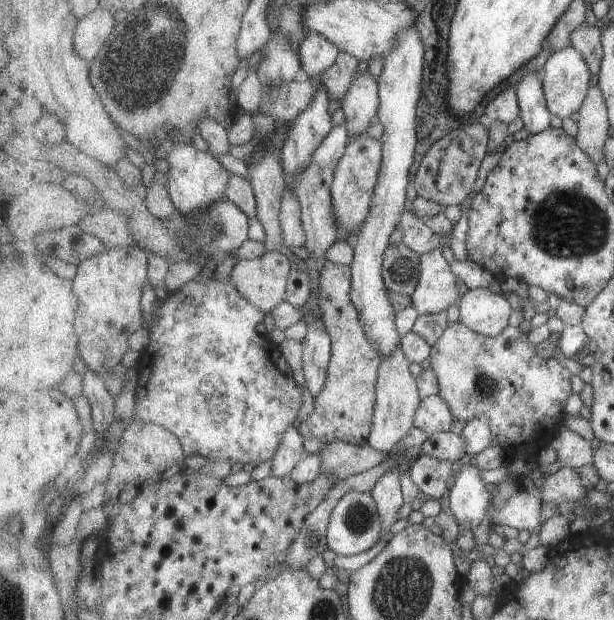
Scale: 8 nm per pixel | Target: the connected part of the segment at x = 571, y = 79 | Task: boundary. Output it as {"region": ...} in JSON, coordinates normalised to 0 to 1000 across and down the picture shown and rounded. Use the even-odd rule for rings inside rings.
{"region":[[[935,74],[897,87],[883,111],[884,145],[891,156],[896,182],[919,192],[943,181],[950,174],[950,166],[956,161],[963,142],[961,129],[964,129],[963,111],[950,94],[950,87]]]}

